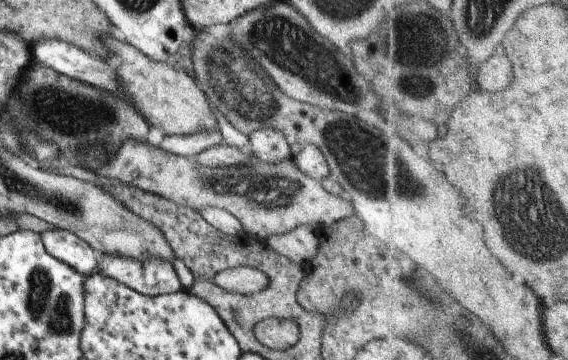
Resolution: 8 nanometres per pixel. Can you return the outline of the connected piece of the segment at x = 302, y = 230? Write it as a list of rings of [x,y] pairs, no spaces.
[[[303,224],[284,234],[270,236],[266,244],[278,255],[303,265],[314,257],[318,250],[318,242],[312,232],[312,227]]]

